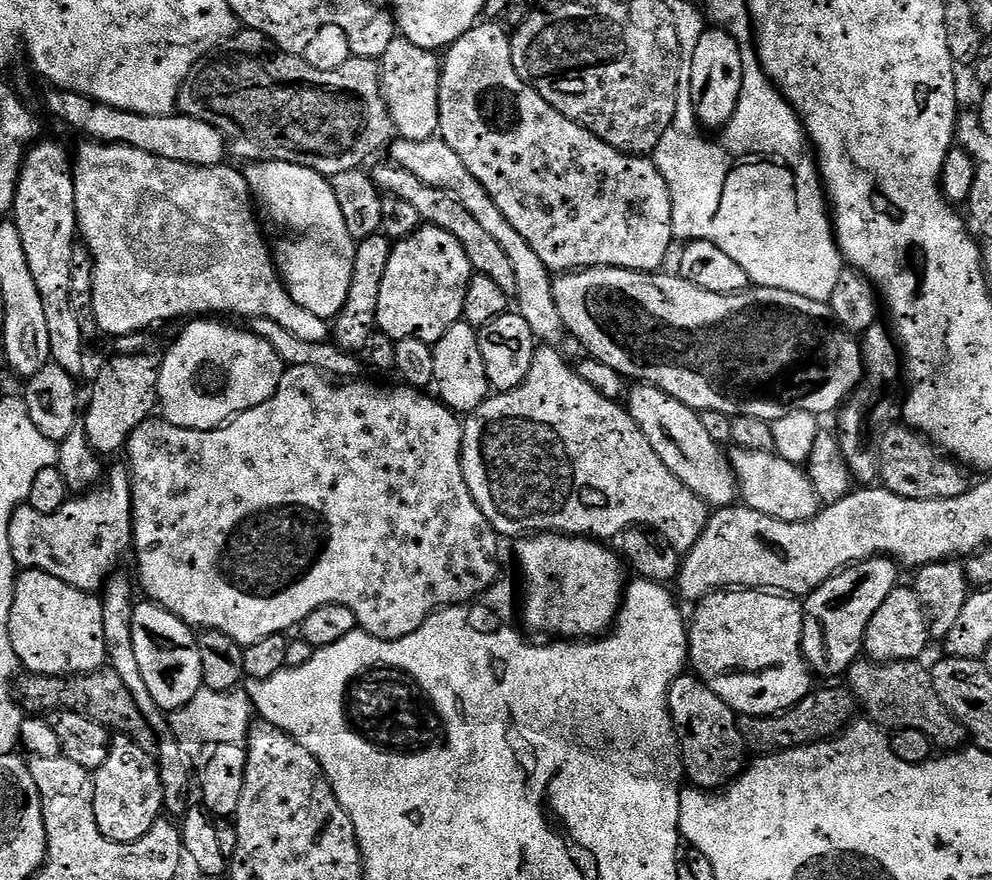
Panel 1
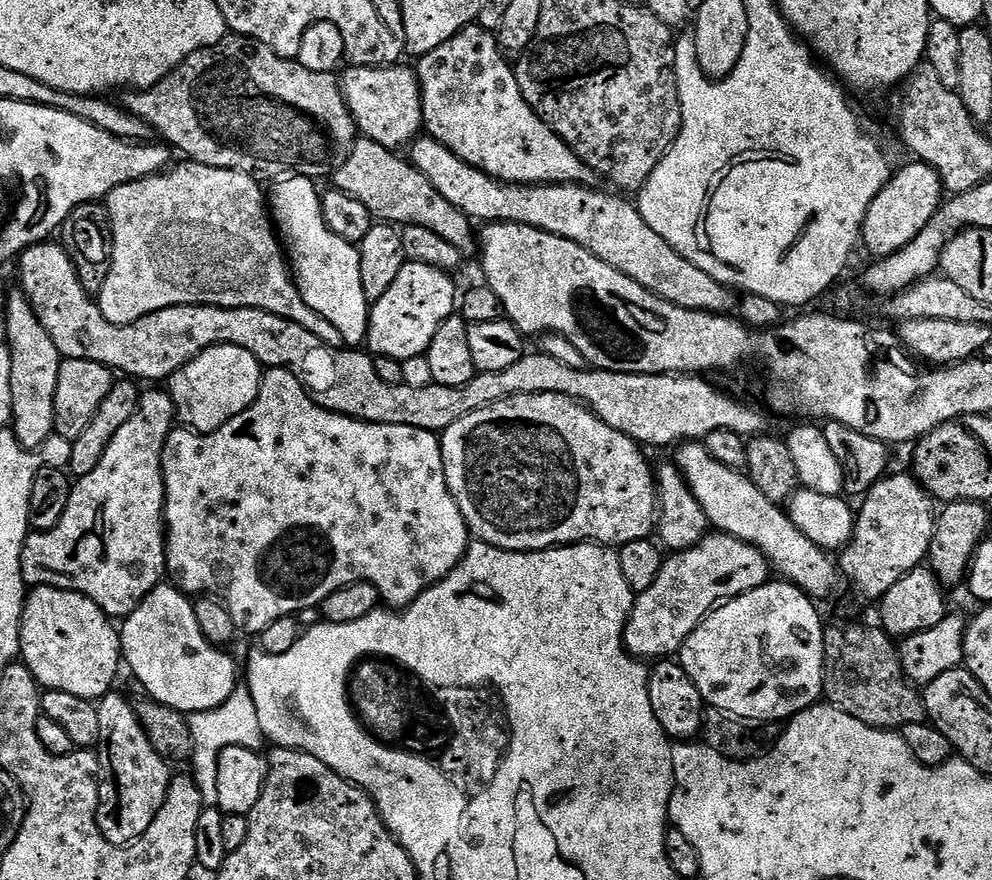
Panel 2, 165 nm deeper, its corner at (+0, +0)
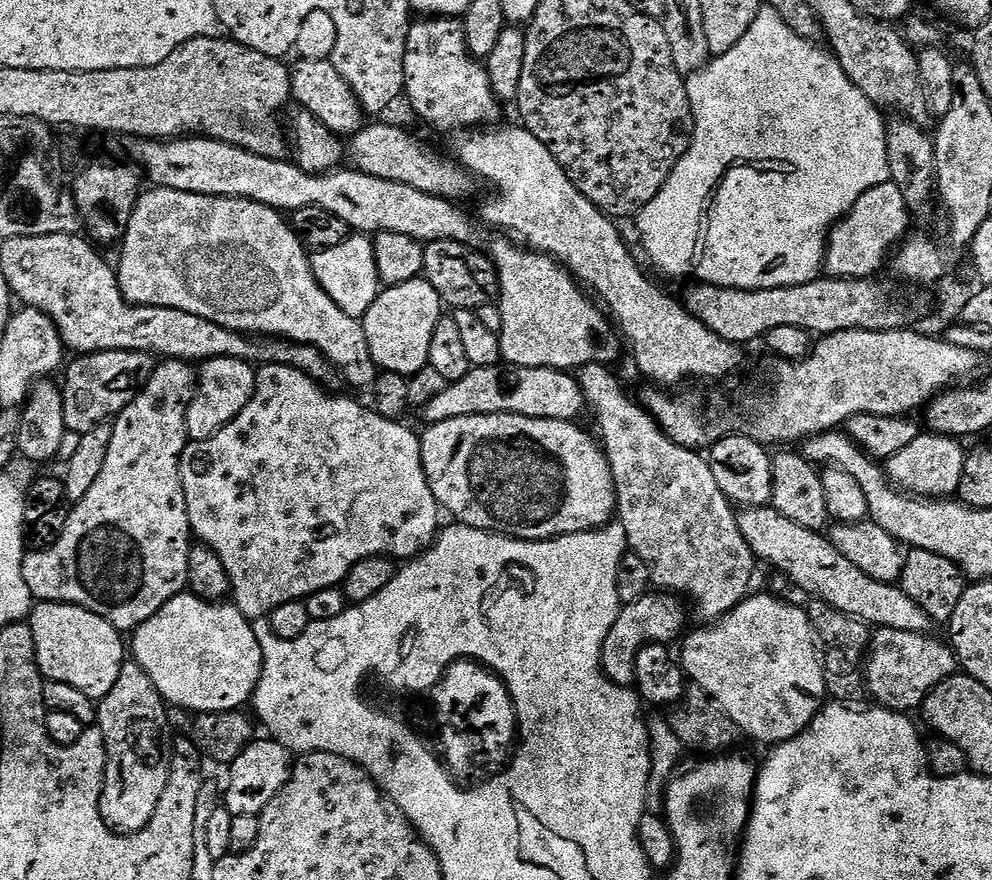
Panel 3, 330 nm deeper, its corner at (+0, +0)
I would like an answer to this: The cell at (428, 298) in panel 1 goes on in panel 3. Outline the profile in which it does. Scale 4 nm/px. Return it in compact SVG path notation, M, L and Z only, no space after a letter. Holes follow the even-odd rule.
M421 278L385 287L362 317L366 342L377 369L411 378L429 367L430 338L434 338L434 326L438 326L441 315L440 295L428 280Z

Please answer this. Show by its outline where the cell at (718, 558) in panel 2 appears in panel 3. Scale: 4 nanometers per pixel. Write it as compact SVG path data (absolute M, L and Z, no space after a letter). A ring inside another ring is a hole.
M649 594L643 596L638 602L625 604L621 607L618 618L614 626L610 626L610 634L606 634L604 645L602 646L602 658L600 665L604 668L604 675L613 680L615 684L621 686L632 686L636 683L636 655L647 646L647 644L667 644L671 645L672 640L679 641L685 635L684 627L688 624L688 614L681 604L676 602L675 597L666 594Z

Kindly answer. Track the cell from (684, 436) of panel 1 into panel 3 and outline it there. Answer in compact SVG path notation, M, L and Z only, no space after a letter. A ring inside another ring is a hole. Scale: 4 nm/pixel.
M774 507L745 508L738 515L738 526L742 530L742 538L750 546L757 561L777 568L779 575L789 585L797 584L809 597L826 602L847 616L855 616L869 626L877 629L906 630L907 632L931 633L934 622L896 584L884 584L881 580L870 578L854 566L832 545L827 535L806 530L798 526L798 522L790 522L790 518L782 518Z

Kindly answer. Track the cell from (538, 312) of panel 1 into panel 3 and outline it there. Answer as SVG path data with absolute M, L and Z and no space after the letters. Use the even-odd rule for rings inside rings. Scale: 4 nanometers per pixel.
M588 363L585 367L577 371L576 377L580 384L580 388L584 392L587 405L594 410L596 422L598 424L598 440L604 449L604 456L610 462L612 477L616 482L616 506L618 509L618 522L626 530L626 538L628 539L629 549L638 554L638 558L642 558L642 562L646 562L646 566L650 566L650 574L652 575L653 585L657 589L663 590L668 594L679 594L685 592L688 596L696 599L696 612L704 619L704 622L715 622L722 619L730 610L734 610L743 600L747 600L753 591L752 579L756 576L756 567L758 561L756 556L750 550L750 546L746 542L746 538L742 538L742 530L738 526L738 512L731 500L726 498L726 494L722 494L722 490L718 486L718 481L714 478L714 470L710 470L707 459L699 451L691 448L683 448L678 446L669 436L664 433L659 424L647 409L629 400L624 388L617 376L612 372L612 368L605 364Z

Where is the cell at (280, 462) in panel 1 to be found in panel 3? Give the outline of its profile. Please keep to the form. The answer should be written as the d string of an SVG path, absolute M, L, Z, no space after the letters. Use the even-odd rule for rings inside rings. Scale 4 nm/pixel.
M265 364L256 374L256 392L250 402L229 422L208 440L194 440L184 447L180 459L180 477L186 494L186 510L190 514L192 535L199 543L206 545L226 566L232 583L231 599L237 610L255 622L272 615L282 602L305 601L318 590L343 585L346 574L366 558L386 556L397 562L407 562L433 547L441 531L442 509L430 490L426 470L422 464L420 436L407 428L407 423L382 418L371 407L363 408L348 396L331 396L302 370L294 370L285 364Z

